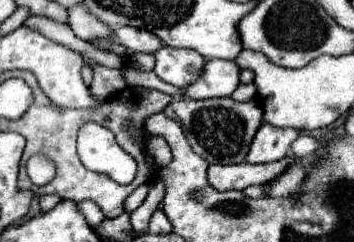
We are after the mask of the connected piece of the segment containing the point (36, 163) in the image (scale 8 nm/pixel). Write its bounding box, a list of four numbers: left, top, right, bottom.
[28,156,54,186]

